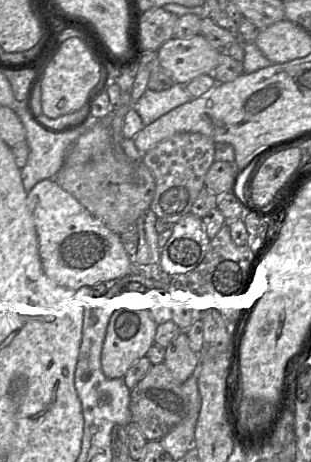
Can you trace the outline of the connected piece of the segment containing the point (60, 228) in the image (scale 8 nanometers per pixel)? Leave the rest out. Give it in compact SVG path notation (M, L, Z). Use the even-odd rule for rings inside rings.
M55 179L38 182L27 197L39 239L42 269L57 285L74 290L99 283L140 283L151 289L169 288L173 291L187 288L187 275L169 274L159 264L134 264L120 235L95 218Z

